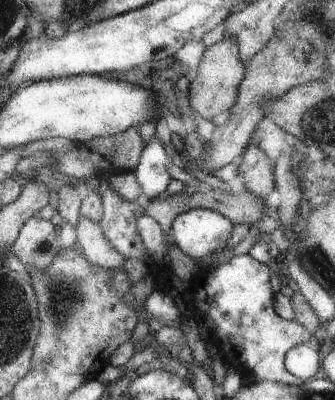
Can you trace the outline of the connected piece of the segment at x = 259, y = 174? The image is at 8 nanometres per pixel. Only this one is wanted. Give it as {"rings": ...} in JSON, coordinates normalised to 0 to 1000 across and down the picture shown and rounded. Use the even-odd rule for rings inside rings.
{"rings":[[[743,358],[731,373],[728,398],[710,418],[710,433],[728,443],[734,473],[764,493],[788,493],[821,470],[818,418],[806,413],[800,388]]]}

